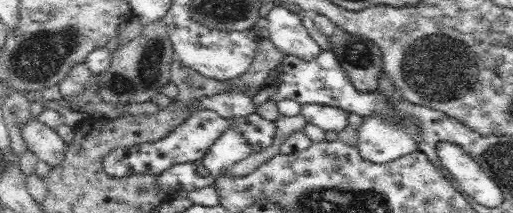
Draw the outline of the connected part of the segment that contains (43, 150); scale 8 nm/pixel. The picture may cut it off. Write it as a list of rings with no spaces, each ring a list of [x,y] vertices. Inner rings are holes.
[[[29,118],[25,125],[21,125],[22,137],[28,149],[50,167],[62,164],[67,144],[53,128],[42,124],[39,120]]]

